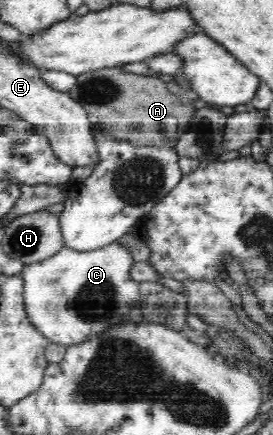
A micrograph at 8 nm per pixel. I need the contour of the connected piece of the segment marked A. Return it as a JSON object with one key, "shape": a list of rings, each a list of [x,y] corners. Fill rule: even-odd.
{"shape":[[[113,67],[91,70],[76,77],[77,82],[68,93],[85,108],[87,114],[95,116],[101,122],[100,130],[109,130],[109,123],[113,122],[113,134],[121,134],[121,138],[135,138],[135,142],[141,142],[141,146],[175,148],[181,136],[187,132],[189,121],[197,109],[190,101],[181,100],[171,93],[166,83],[155,75],[139,75]]]}

